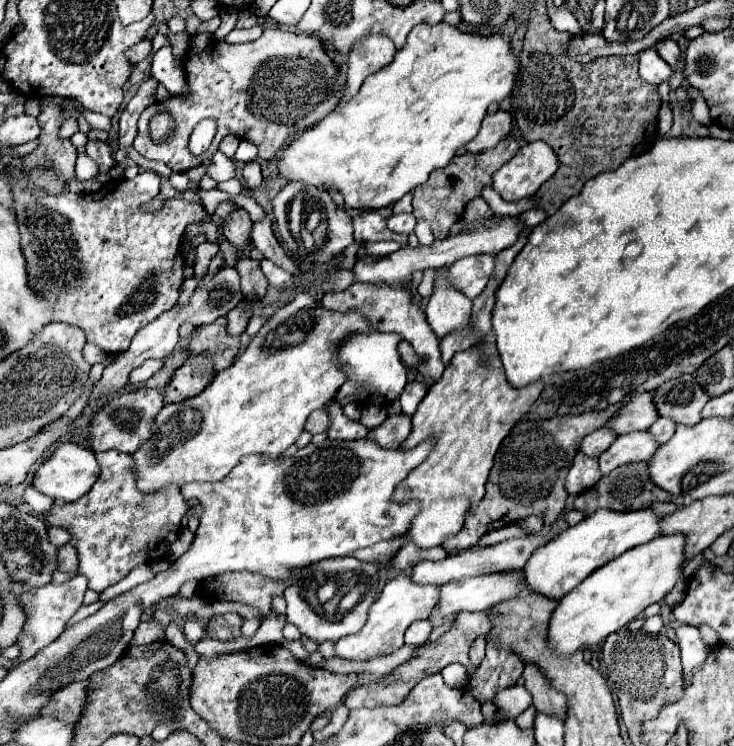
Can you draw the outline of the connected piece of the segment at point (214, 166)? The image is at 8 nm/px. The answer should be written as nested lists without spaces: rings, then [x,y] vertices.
[[[215,152],[211,158],[211,166],[207,168],[207,174],[215,180],[215,182],[225,182],[235,178],[235,162],[231,158],[227,158],[221,152]]]

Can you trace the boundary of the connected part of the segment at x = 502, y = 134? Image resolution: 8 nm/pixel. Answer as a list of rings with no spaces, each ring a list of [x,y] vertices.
[[[499,110],[495,114],[487,114],[487,118],[481,124],[477,138],[471,140],[465,148],[469,152],[479,154],[479,152],[489,150],[495,144],[499,144],[503,138],[507,138],[507,134],[511,134],[511,114]]]

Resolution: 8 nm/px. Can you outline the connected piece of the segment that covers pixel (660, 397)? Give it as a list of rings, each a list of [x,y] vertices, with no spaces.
[[[685,374],[653,390],[653,398],[661,416],[673,418],[677,424],[693,426],[703,418],[701,410],[711,396],[693,374]]]

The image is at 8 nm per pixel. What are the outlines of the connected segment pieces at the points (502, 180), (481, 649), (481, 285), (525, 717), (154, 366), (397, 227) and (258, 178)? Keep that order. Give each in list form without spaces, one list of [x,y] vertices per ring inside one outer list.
[[[541,140],[531,142],[493,174],[493,188],[509,202],[529,198],[555,174],[557,168],[559,160],[555,158],[555,150]]]
[[[477,638],[473,644],[471,644],[471,650],[469,650],[469,658],[471,658],[471,664],[473,666],[479,666],[481,660],[485,656],[485,638]]]
[[[475,254],[451,264],[449,278],[457,290],[467,294],[469,298],[477,298],[485,290],[493,268],[495,268],[495,256]]]
[[[529,706],[525,712],[521,712],[521,714],[515,718],[517,726],[519,726],[521,730],[525,730],[525,728],[531,728],[531,726],[533,726],[533,720],[535,720],[535,714],[537,714],[535,706]]]
[[[147,360],[139,368],[135,368],[129,376],[129,384],[141,384],[147,382],[159,368],[163,366],[163,360]]]
[[[395,214],[387,220],[387,228],[393,232],[403,232],[403,234],[411,234],[415,228],[417,218],[413,214]]]
[[[257,160],[245,164],[243,168],[243,184],[249,188],[249,190],[257,190],[263,182],[263,176],[261,176],[261,164]]]

